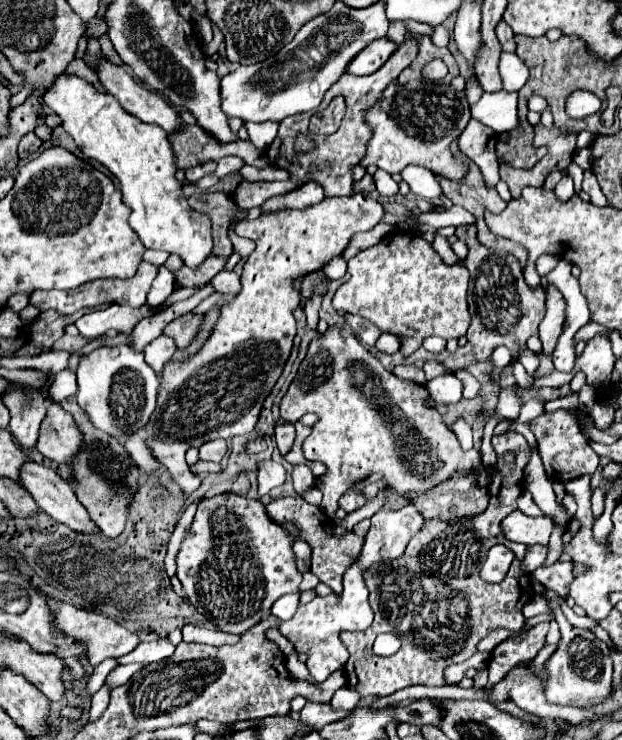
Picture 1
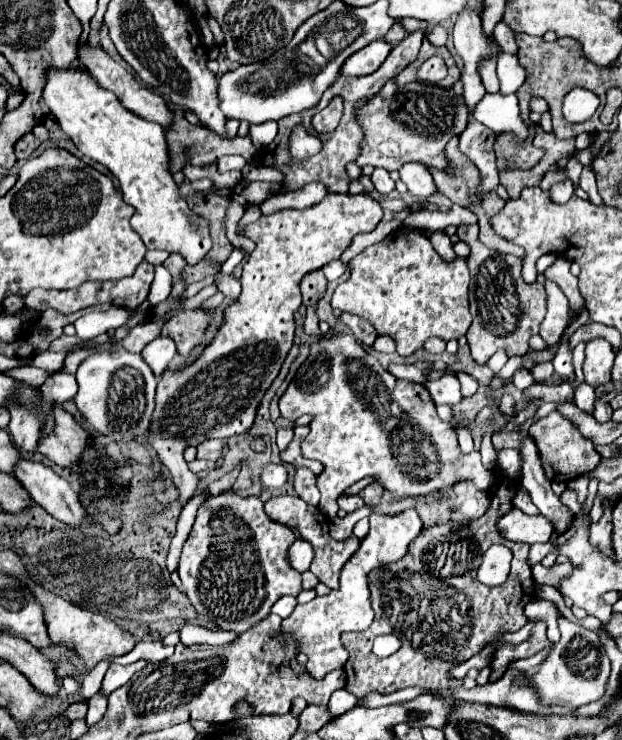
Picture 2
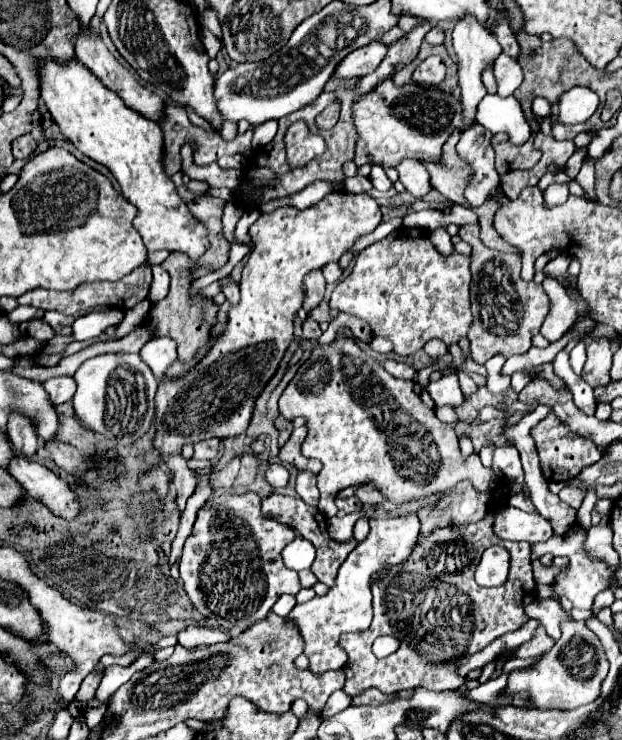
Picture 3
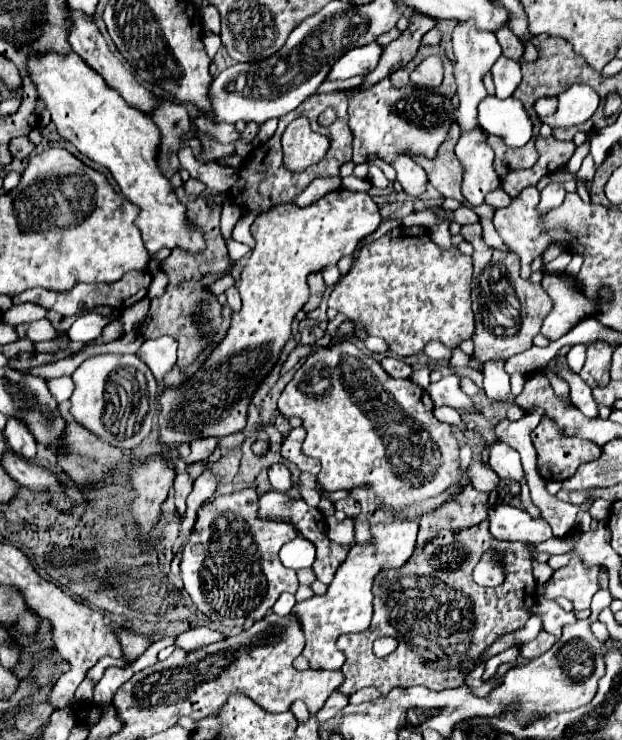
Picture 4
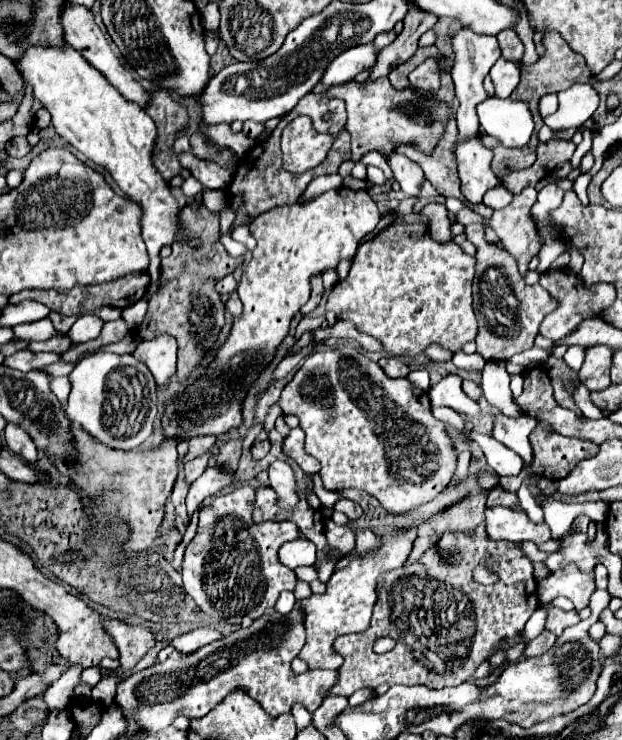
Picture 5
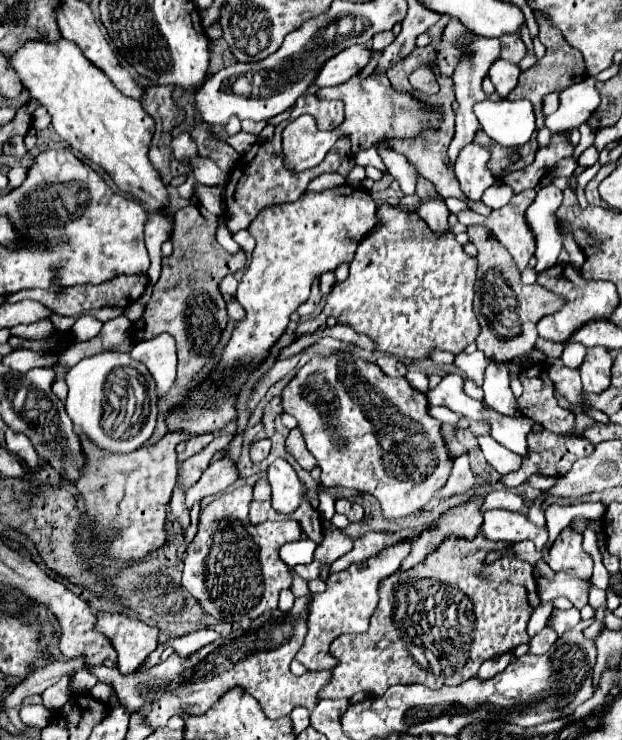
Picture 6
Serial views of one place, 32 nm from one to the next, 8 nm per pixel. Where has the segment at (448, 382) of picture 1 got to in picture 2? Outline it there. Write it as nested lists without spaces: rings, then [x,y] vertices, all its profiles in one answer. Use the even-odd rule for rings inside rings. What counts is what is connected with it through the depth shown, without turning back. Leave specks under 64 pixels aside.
[[[446,372],[442,378],[426,382],[426,388],[428,388],[436,406],[440,406],[440,404],[454,406],[454,404],[460,404],[460,400],[462,400],[460,382],[454,372]]]

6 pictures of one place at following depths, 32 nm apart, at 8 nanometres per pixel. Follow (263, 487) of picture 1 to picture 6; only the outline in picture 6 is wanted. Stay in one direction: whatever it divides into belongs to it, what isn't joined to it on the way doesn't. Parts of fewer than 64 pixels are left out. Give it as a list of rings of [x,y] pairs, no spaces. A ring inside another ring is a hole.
[[[276,458],[270,464],[268,480],[272,488],[272,506],[278,514],[292,514],[306,498],[306,486],[284,458]]]

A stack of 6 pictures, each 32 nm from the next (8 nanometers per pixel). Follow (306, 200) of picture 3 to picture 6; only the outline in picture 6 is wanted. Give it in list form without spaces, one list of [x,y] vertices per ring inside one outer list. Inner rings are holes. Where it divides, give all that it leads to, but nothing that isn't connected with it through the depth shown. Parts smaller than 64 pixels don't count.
[[[336,172],[334,174],[322,174],[308,186],[308,190],[322,192],[322,190],[328,190],[328,188],[334,188],[334,186],[340,186],[340,184],[344,184],[344,176],[340,176]]]

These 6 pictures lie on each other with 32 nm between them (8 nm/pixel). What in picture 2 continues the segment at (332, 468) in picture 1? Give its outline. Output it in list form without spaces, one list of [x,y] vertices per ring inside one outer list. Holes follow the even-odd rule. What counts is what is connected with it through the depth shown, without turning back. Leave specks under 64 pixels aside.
[[[334,332],[330,340],[318,340],[312,344],[310,356],[298,368],[294,380],[288,384],[286,392],[280,398],[280,414],[286,420],[296,420],[302,414],[312,416],[310,434],[302,442],[302,454],[324,464],[324,470],[318,476],[318,490],[322,494],[318,508],[328,518],[336,516],[338,496],[354,482],[370,476],[376,478],[376,482],[380,482],[382,488],[396,498],[428,496],[460,480],[470,480],[478,490],[488,492],[496,480],[494,472],[482,466],[480,452],[460,452],[454,426],[438,418],[436,406],[424,384],[394,378],[374,356],[370,356],[362,348],[362,344],[358,344],[352,334]]]

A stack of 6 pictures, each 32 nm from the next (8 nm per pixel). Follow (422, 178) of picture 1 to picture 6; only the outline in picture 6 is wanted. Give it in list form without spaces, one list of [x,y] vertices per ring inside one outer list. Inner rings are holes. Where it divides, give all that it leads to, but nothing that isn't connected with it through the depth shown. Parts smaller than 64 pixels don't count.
[[[378,142],[378,144],[376,144],[376,150],[378,150],[382,162],[386,164],[388,174],[392,174],[392,176],[400,182],[400,190],[402,190],[404,194],[414,194],[418,172],[404,160],[404,156],[400,156],[400,154],[394,152],[392,148],[388,148],[384,142]]]

